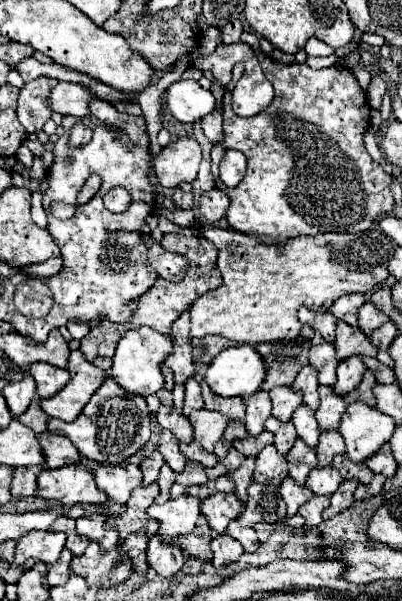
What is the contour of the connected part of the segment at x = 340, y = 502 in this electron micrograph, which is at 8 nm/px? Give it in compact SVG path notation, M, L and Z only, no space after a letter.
M345 480L345 482L331 494L331 504L329 504L329 508L323 510L323 520L329 520L329 518L333 518L335 514L343 512L347 506L351 506L351 502L353 502L353 492L355 492L357 484L359 484L357 480Z

